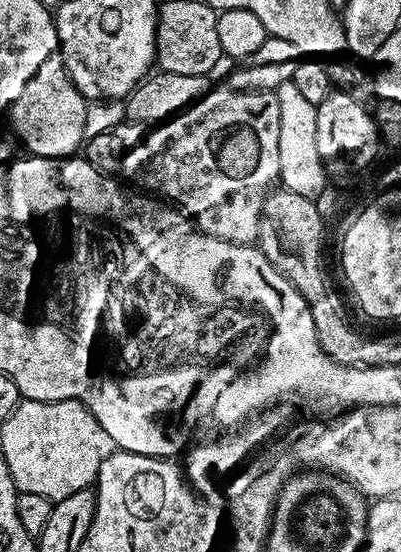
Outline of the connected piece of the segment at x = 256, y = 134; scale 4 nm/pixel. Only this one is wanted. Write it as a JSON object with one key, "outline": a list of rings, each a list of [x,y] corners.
{"outline":[[[208,89],[207,93],[182,114],[177,114],[166,122],[158,123],[150,128],[144,128],[138,122],[122,121],[118,126],[113,126],[100,135],[86,139],[85,157],[104,174],[110,174],[120,180],[134,184],[140,191],[150,192],[168,203],[180,206],[189,217],[195,221],[194,229],[201,234],[208,234],[226,242],[242,242],[251,244],[259,236],[259,217],[263,202],[271,193],[273,187],[279,182],[279,165],[277,164],[277,136],[281,136],[281,108],[277,108],[277,96],[269,90],[224,90]]]}

